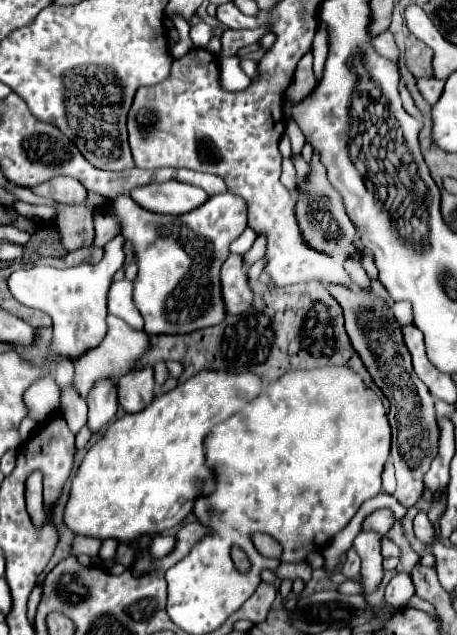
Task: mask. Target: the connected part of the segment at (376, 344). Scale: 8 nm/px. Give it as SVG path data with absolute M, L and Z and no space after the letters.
M327 285L327 289L335 295L335 299L343 307L345 329L349 333L355 351L361 355L373 381L381 387L381 391L387 395L391 403L391 411L389 411L389 421L393 429L391 459L395 463L395 477L397 477L397 489L393 495L403 507L411 507L421 497L423 475L427 473L437 453L439 427L433 409L435 399L429 393L429 389L423 385L423 381L415 375L409 351L403 343L399 323L393 319L387 303L373 293L361 291L355 285L351 289L339 285Z

